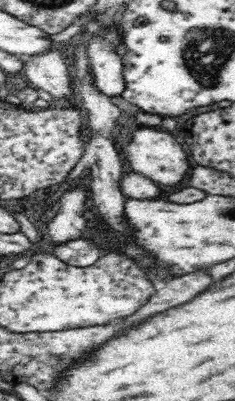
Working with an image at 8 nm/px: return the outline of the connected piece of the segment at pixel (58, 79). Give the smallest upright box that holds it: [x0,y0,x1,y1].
[19,48,73,98]

